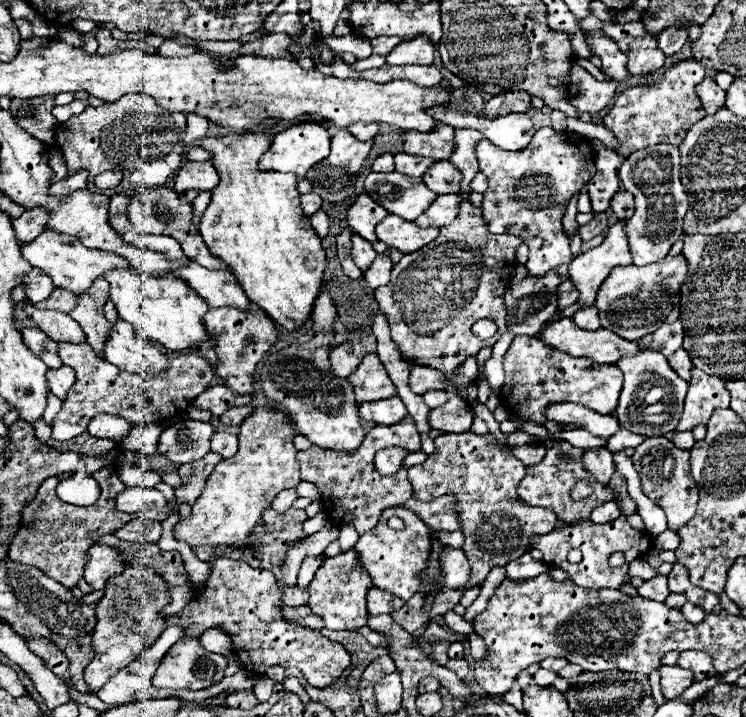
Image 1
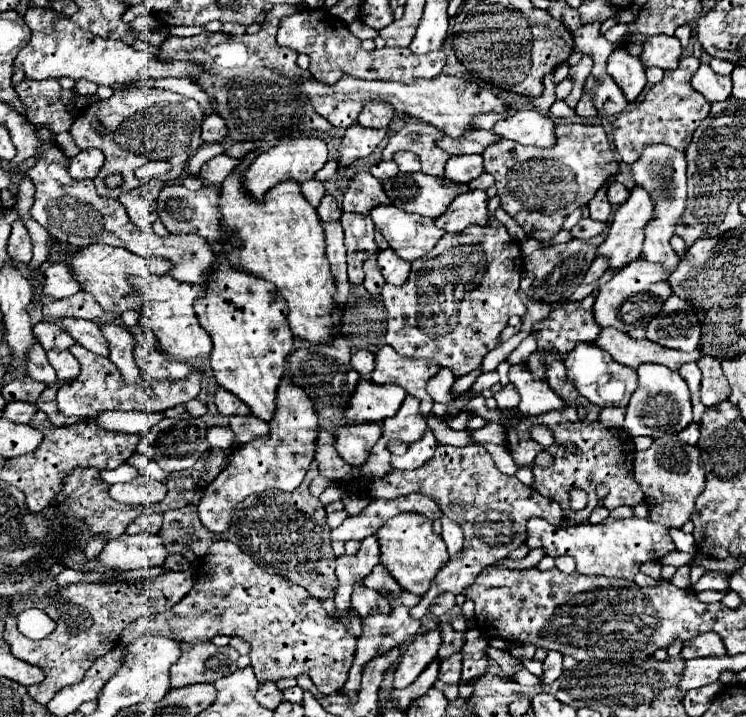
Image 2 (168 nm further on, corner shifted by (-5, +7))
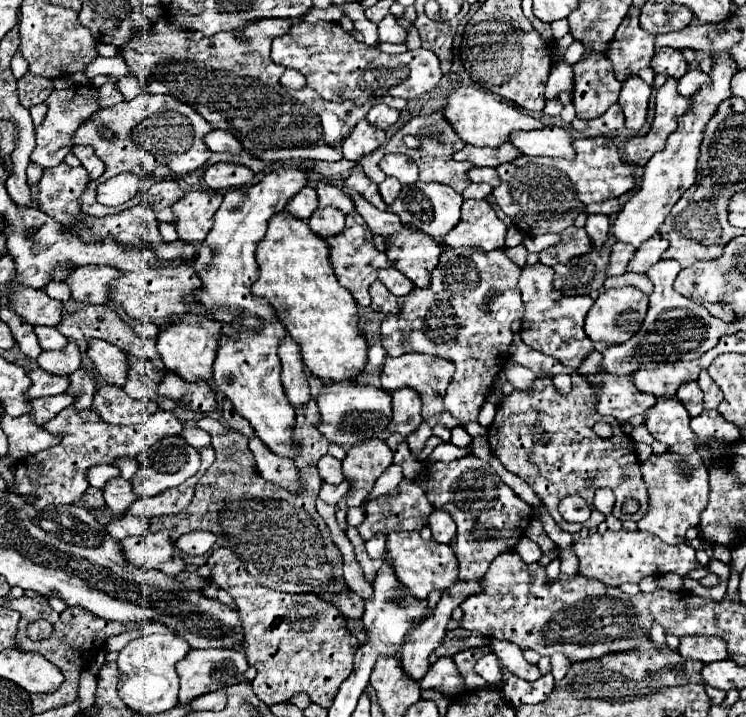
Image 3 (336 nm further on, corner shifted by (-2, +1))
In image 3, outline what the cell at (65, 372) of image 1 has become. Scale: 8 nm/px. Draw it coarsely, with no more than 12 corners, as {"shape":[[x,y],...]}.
{"shape":[[73,341],[43,351],[37,363],[53,375],[71,375],[81,365]]}

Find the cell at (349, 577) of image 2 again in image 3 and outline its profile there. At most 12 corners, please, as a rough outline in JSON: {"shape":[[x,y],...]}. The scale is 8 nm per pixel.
{"shape":[[387,535],[369,539],[369,557],[383,557]]}

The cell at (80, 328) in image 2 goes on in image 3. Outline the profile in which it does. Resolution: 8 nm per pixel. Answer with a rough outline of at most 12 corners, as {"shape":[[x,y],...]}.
{"shape":[[91,339],[87,357],[105,383],[125,387],[129,355]]}

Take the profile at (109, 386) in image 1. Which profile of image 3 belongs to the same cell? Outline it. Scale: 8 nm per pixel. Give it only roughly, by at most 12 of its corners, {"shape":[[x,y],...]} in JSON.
{"shape":[[121,387],[95,391],[93,409],[109,425],[135,425],[159,407]]}

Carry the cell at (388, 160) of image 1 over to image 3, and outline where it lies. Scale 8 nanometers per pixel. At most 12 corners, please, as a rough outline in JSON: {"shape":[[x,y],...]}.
{"shape":[[393,177],[379,185],[383,201],[391,205],[401,191],[401,183]]}

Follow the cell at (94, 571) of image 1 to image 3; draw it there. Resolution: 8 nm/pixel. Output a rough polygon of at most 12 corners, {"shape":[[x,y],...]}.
{"shape":[[169,531],[121,541],[129,563],[179,575],[181,551]]}

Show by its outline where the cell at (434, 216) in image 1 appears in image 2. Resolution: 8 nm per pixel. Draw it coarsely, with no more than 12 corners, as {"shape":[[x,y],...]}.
{"shape":[[468,191],[436,217],[436,225],[460,233],[488,223],[488,197]]}

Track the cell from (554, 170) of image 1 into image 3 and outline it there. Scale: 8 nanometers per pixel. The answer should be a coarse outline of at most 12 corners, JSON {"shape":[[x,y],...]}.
{"shape":[[613,139],[573,161],[497,167],[495,203],[527,237],[561,233],[589,203],[635,189]]}

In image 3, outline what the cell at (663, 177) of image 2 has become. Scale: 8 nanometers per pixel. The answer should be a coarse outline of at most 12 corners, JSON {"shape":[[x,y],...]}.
{"shape":[[677,261],[647,271],[655,285],[633,339],[601,353],[601,373],[693,361],[729,325],[673,289]]}

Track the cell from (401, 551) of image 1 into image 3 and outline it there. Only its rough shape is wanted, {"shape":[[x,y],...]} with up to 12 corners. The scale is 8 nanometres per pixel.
{"shape":[[415,531],[389,533],[387,553],[413,597],[457,583],[457,557]]}

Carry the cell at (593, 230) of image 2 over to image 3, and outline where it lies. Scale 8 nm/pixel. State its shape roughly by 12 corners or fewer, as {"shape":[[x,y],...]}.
{"shape":[[569,227],[539,263],[565,265],[593,249],[585,229]]}

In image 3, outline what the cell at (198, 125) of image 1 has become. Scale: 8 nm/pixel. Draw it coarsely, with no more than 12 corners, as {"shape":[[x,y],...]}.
{"shape":[[221,129],[211,131],[205,143],[211,151],[241,153],[243,145]]}

